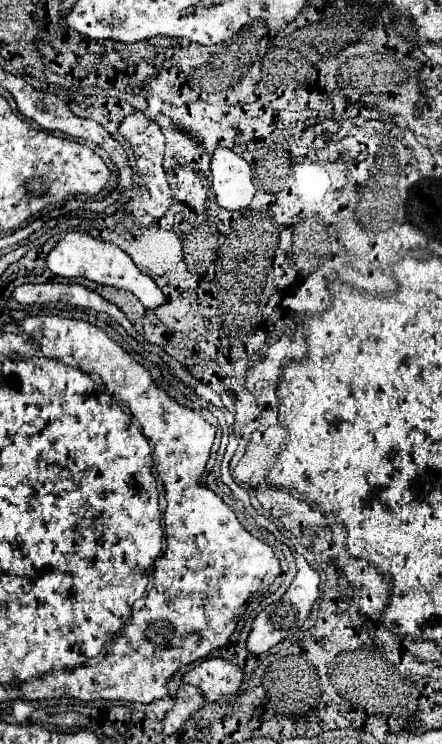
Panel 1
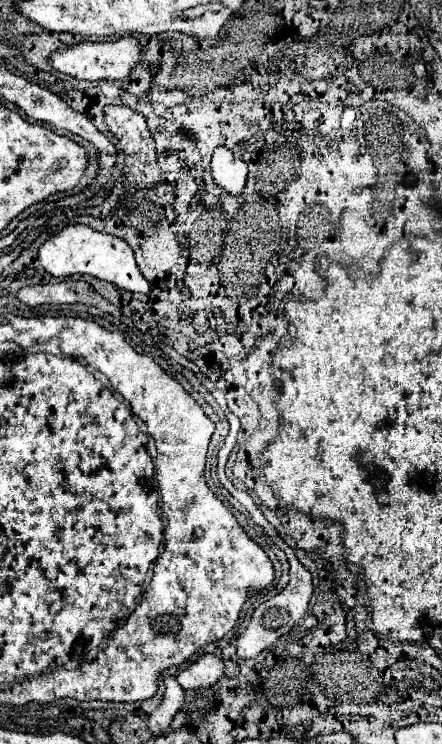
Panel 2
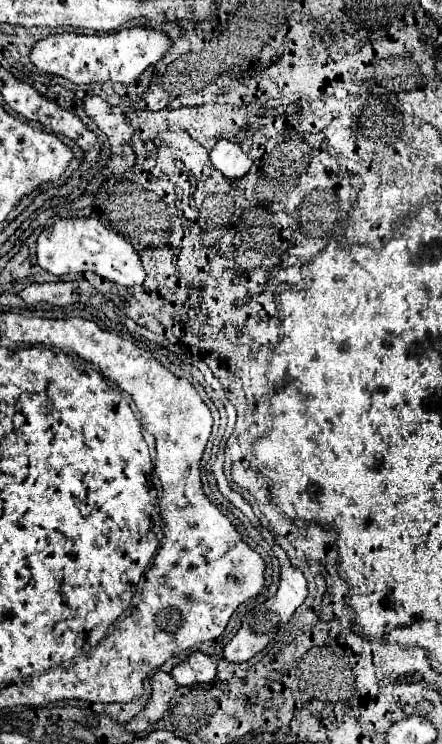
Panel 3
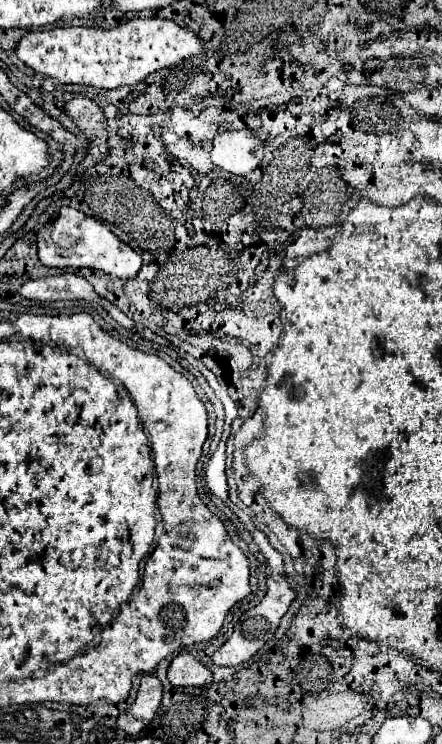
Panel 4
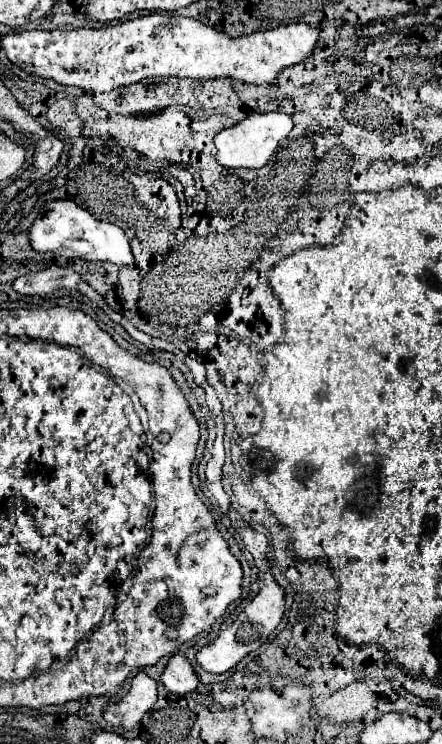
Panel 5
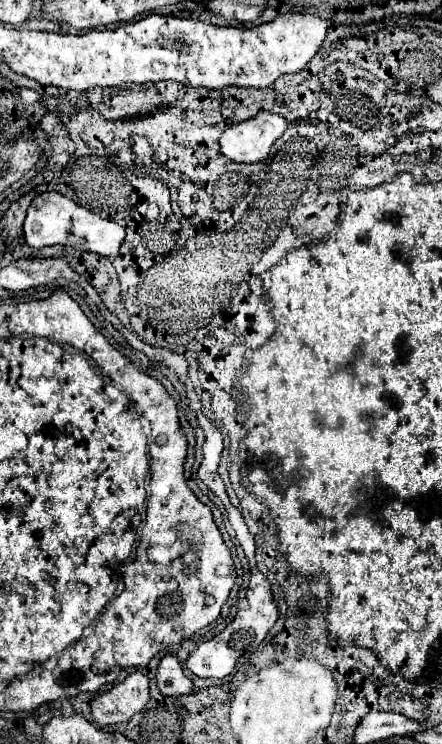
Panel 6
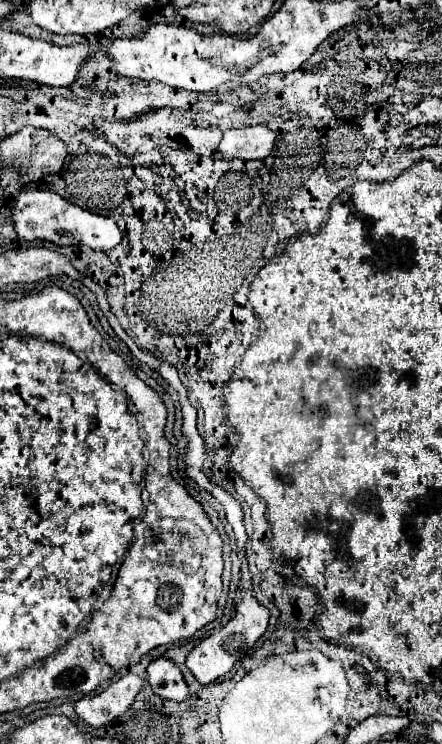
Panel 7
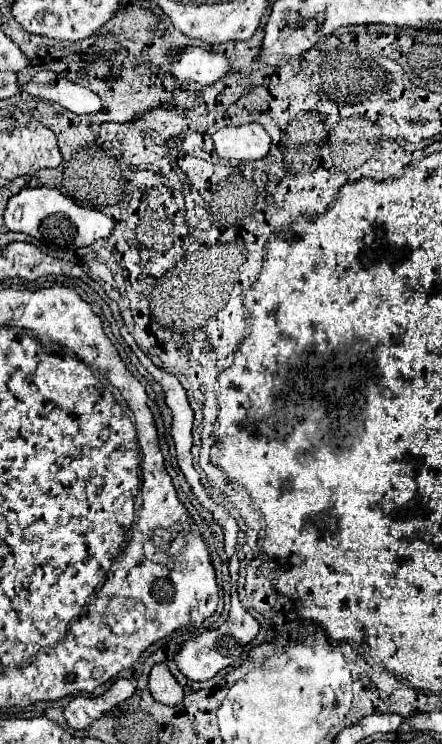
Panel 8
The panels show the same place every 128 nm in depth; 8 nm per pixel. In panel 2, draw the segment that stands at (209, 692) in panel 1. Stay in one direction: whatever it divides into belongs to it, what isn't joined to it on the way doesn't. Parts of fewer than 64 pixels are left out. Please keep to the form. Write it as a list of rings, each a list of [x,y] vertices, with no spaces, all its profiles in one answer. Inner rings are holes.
[[[204,654],[184,670],[176,674],[178,684],[184,690],[200,688],[200,686],[212,686],[218,682],[218,678],[224,676],[224,664],[214,654]]]

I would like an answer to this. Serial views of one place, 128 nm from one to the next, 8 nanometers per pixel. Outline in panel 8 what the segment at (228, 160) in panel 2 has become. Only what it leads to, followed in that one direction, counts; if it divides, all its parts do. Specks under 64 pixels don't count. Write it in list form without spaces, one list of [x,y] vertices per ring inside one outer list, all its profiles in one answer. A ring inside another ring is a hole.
[[[242,124],[242,126],[224,126],[212,136],[214,148],[220,158],[252,162],[260,160],[270,150],[270,136],[262,124]]]

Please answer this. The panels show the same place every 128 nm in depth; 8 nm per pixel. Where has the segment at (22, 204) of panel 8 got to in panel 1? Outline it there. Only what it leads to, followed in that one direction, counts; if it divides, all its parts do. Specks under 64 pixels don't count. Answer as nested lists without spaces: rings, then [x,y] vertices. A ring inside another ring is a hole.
[[[86,232],[66,234],[46,256],[46,266],[56,276],[86,278],[86,280],[92,280],[96,284],[108,284],[114,288],[124,288],[124,290],[132,292],[146,308],[156,308],[164,302],[164,296],[162,296],[160,288],[156,286],[156,282],[150,276],[142,274],[136,268],[136,264],[132,262],[132,258],[120,246],[116,246],[112,242],[104,242],[100,238],[94,238]]]

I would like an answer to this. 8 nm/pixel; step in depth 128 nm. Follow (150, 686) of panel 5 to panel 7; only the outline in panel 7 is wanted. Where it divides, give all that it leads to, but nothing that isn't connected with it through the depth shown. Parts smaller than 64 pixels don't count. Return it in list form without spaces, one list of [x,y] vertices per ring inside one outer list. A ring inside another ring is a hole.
[[[136,674],[122,676],[118,682],[112,682],[102,694],[78,700],[74,706],[78,720],[92,728],[110,724],[128,710],[140,688],[142,680]]]

